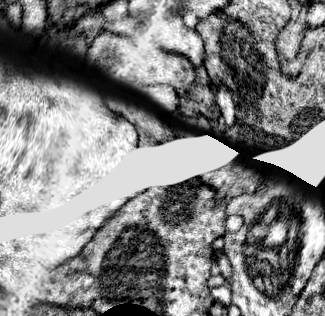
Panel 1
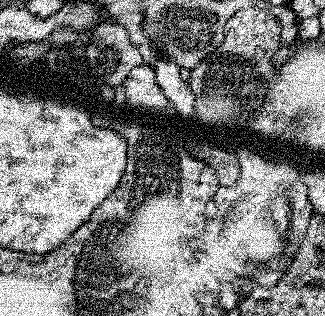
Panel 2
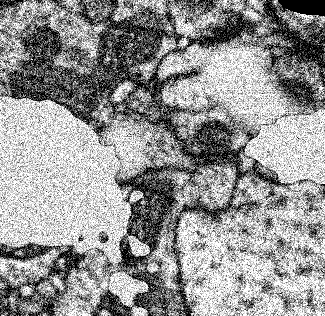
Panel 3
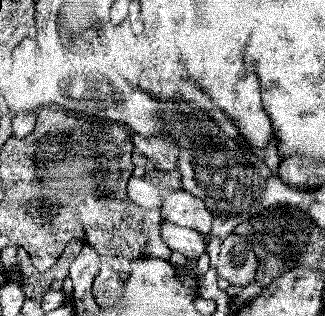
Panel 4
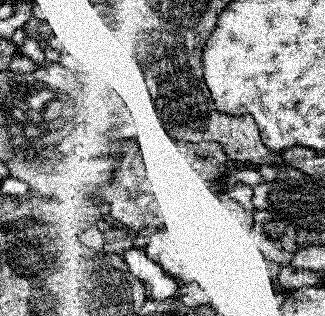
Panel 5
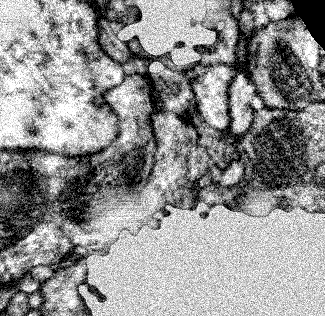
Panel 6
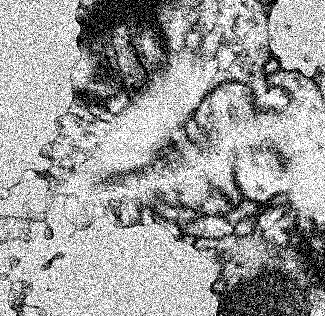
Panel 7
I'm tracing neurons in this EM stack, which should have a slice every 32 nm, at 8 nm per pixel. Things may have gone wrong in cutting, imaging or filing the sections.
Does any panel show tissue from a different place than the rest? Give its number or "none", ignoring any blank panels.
7

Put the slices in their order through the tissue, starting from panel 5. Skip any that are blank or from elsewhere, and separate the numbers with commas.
5, 2, 6, 3, 1, 4

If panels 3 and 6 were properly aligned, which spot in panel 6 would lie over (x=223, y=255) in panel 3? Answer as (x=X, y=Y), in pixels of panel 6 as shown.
(x=48, y=101)

